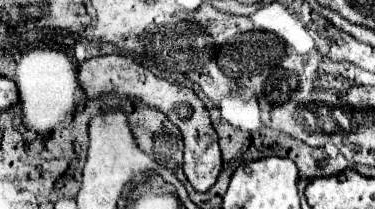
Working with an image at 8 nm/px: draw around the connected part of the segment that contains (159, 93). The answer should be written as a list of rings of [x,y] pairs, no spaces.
[[[111,54],[111,56],[97,56],[81,64],[79,68],[79,82],[89,98],[97,98],[101,92],[119,92],[131,98],[139,98],[151,106],[157,106],[163,114],[171,118],[175,126],[179,126],[183,140],[185,140],[185,156],[183,156],[183,172],[189,180],[189,184],[197,192],[207,192],[215,182],[223,166],[221,150],[219,150],[219,136],[215,128],[211,126],[209,112],[205,104],[197,98],[197,94],[191,88],[175,86],[171,82],[165,82],[163,78],[157,78],[149,68],[135,62],[133,58]]]

